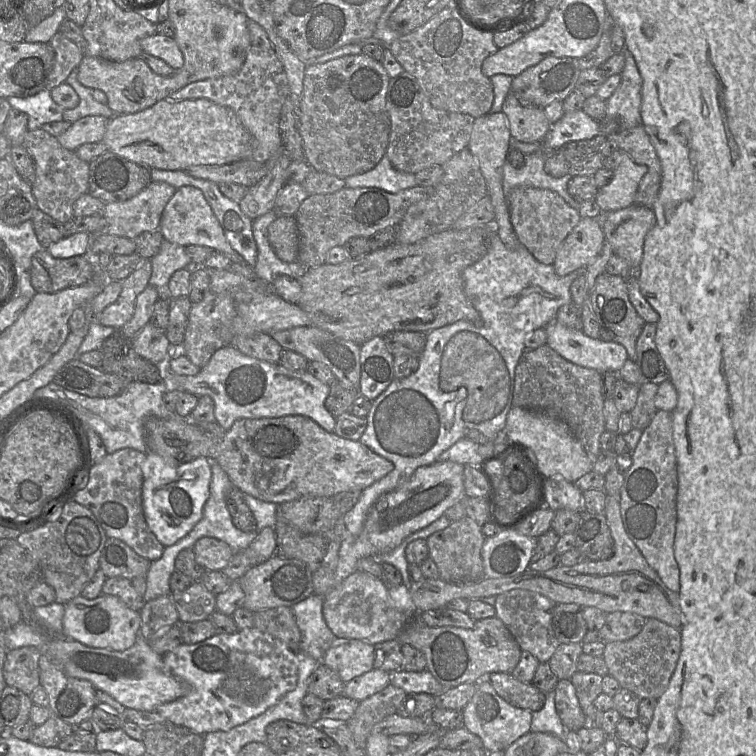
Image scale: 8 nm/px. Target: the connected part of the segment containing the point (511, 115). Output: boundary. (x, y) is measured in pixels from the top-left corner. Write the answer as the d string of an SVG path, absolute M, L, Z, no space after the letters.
M510 91L503 102L502 112L507 117L509 131L514 140L524 143L544 140L550 123L543 108L522 105Z

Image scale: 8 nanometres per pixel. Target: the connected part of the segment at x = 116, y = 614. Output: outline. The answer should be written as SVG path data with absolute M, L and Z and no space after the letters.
M102 594L94 599L81 595L65 605L63 636L89 647L124 651L132 647L141 628L140 611L126 606L118 597Z

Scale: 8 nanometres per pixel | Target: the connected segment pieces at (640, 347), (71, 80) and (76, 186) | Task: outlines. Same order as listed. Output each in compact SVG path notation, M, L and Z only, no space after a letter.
M646 323L636 342L636 365L641 375L641 384L661 384L669 380L669 371L662 359L656 343L656 323Z
M77 68L69 74L65 83L75 90L79 97L79 104L73 109L64 109L63 121L72 124L86 116L99 115L107 119L115 116L115 113L107 104L102 104L93 98L90 88L79 83L77 79Z
M43 129L27 131L23 146L28 150L35 163L35 180L31 184L31 188L38 209L62 224L69 222L74 218L73 205L75 201L83 194L88 193L89 163L79 159L75 151L63 148L56 137Z

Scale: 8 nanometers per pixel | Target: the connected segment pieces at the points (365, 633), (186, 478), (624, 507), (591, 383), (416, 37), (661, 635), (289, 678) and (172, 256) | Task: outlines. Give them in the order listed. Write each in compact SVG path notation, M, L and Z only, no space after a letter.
M355 571L323 597L323 617L336 638L359 639L372 645L398 639L401 616L391 605L388 585L369 573Z
M148 451L142 464L142 500L146 522L157 539L171 546L185 537L201 519L210 496L212 471L207 457L171 465L160 455Z
M656 412L650 425L642 431L639 443L632 453L632 465L623 476L624 482L618 497L625 531L667 588L679 593L679 567L674 556L677 461L672 412Z
M549 345L525 350L515 370L512 405L564 421L594 463L601 452L600 436L606 430L602 374L567 361Z
M454 6L443 9L411 33L399 36L389 46L389 49L403 69L416 79L433 107L449 112L468 114L476 119L491 113L493 104L493 85L481 70L485 58L499 49L495 45L493 37L492 33L478 31L469 26Z
M648 618L643 629L626 641L605 644L603 658L608 674L625 688L643 698L659 699L667 690L682 649L681 631L658 619Z
M257 627L238 630L233 634L215 634L195 644L181 644L163 655L172 675L187 687L182 697L160 705L156 712L167 721L205 735L215 731L229 731L263 714L283 696L295 689L298 681L298 657L283 641Z
M163 240L159 252L152 258L152 275L149 285L156 288L159 299L171 300L169 281L174 273L192 263L186 246Z

